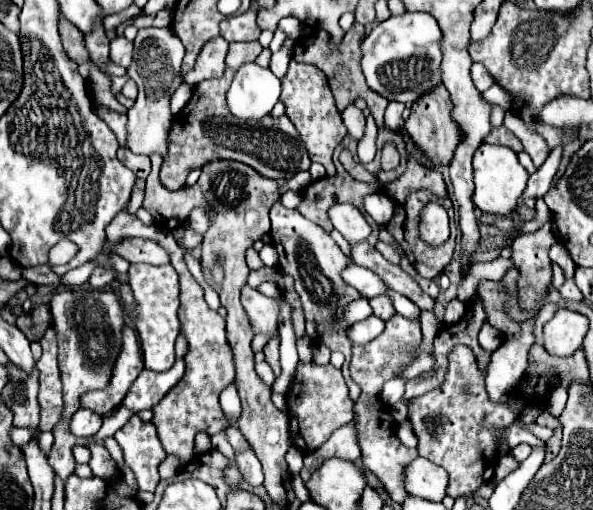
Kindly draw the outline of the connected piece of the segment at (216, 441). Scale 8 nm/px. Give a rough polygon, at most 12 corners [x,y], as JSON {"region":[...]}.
{"region":[[225,431],[213,435],[213,449],[225,457],[233,457],[235,451],[225,439]]}

